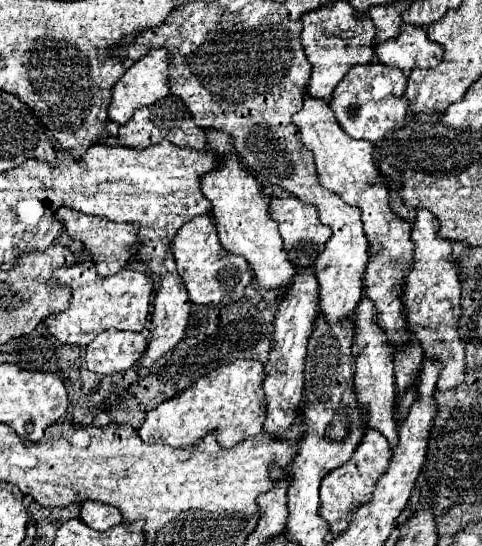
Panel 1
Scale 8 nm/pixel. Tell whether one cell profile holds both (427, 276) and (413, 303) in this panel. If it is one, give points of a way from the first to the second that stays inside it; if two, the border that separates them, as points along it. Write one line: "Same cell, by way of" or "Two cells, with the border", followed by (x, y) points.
Same cell, by way of (414, 277), (411, 303)

